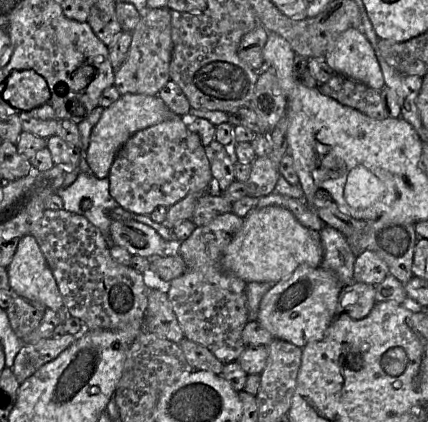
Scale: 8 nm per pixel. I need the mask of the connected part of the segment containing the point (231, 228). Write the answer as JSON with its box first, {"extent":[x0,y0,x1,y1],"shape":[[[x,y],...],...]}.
{"extent":[165,212,248,364],"shape":[[[232,212],[217,216],[206,225],[196,227],[184,241],[173,248],[185,262],[186,271],[165,285],[172,310],[184,337],[208,350],[223,364],[237,361],[246,348],[242,331],[248,322],[246,282],[222,267],[222,256],[244,218]]]}

